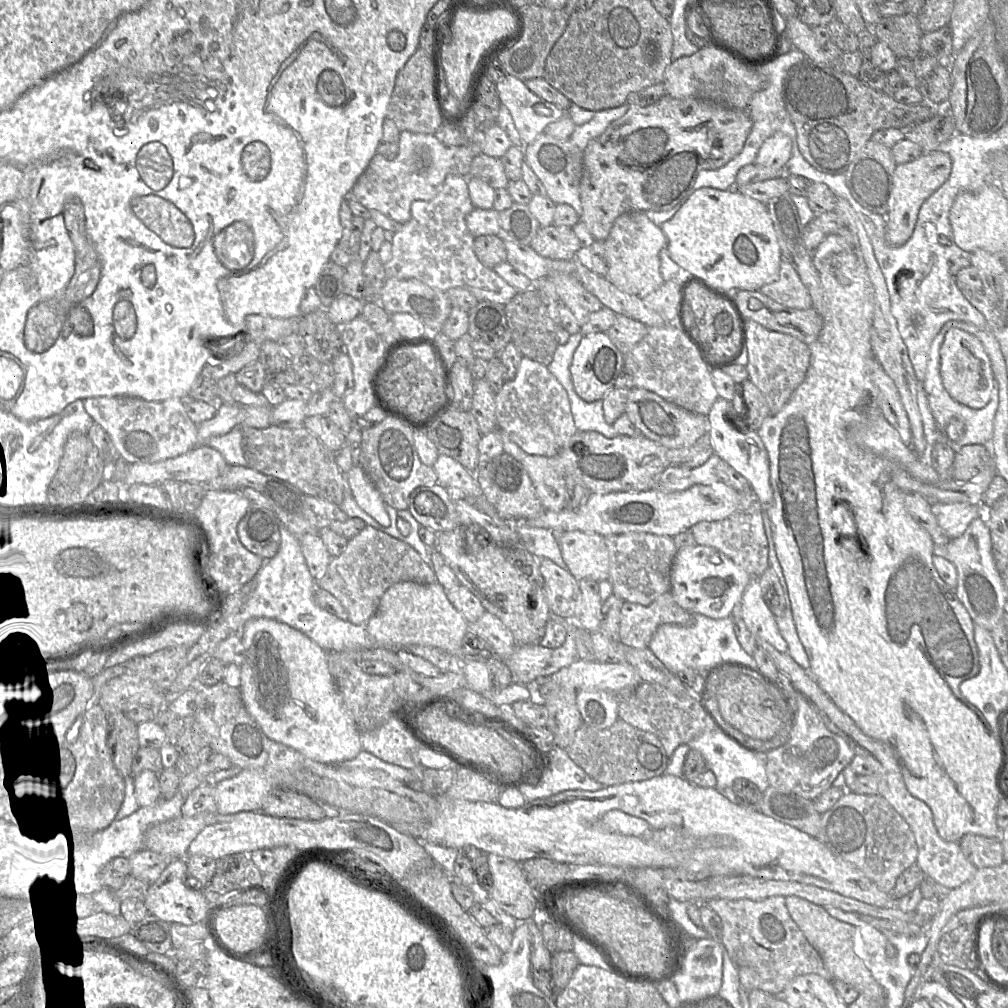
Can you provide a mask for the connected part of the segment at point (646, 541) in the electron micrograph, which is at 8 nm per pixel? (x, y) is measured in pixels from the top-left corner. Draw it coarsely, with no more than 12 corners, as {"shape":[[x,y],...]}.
{"shape":[[605,536],[614,595],[647,606],[670,591],[672,537]]}

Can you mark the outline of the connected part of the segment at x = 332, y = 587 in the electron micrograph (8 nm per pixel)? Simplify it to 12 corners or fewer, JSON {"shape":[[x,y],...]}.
{"shape":[[366,525],[316,587],[366,625],[385,591],[436,582],[413,547]]}

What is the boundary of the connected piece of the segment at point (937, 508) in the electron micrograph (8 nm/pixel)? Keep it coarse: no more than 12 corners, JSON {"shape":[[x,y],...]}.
{"shape":[[932,503],[938,525],[959,537],[983,507],[970,503]]}

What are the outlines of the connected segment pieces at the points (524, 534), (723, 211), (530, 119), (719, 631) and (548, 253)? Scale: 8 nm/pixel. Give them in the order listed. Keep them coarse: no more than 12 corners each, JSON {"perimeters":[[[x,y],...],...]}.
{"perimeters":[[[514,522],[521,547],[566,568],[552,530]],[[702,187],[660,228],[721,292],[779,277],[766,205]],[[510,74],[495,84],[524,144],[565,110]],[[731,617],[659,626],[650,650],[675,675],[728,660],[756,666]],[[541,227],[529,246],[542,257],[569,260],[582,244],[571,227]]]}

